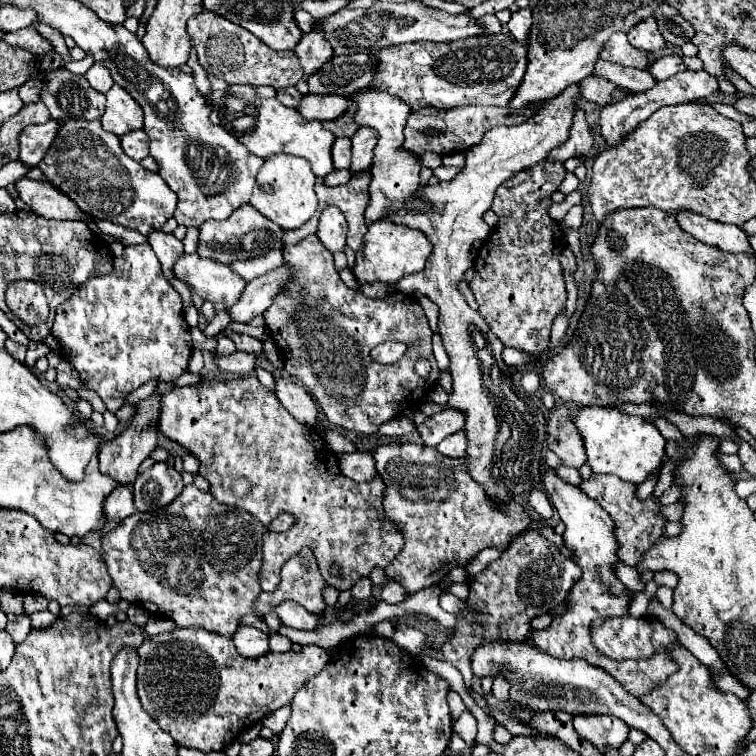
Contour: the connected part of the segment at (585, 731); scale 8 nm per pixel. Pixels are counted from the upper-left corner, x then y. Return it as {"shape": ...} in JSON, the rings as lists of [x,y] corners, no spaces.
{"shape":[[[609,714],[575,716],[573,726],[579,738],[595,744],[599,752],[605,752],[607,748],[617,750],[627,740],[629,734],[629,726]]]}

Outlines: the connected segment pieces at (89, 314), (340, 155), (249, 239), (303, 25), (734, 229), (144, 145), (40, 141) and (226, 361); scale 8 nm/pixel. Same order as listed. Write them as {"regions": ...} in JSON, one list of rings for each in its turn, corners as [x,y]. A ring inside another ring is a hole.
{"regions":[[[[149,244],[127,246],[125,252],[113,260],[111,274],[89,278],[85,284],[77,286],[73,296],[57,306],[51,336],[61,346],[61,358],[73,364],[81,376],[81,382],[95,390],[105,402],[107,410],[113,414],[125,406],[125,398],[133,390],[147,384],[149,380],[177,380],[183,372],[187,372],[193,352],[189,326],[183,318],[181,296],[177,296],[177,290],[169,284],[169,280],[165,280],[159,260]]],[[[337,138],[333,142],[333,162],[335,162],[335,168],[337,170],[343,170],[343,168],[349,168],[351,164],[351,140],[341,140]]],[[[245,204],[237,208],[227,220],[215,222],[207,220],[199,228],[199,250],[197,254],[221,264],[229,264],[233,260],[247,260],[247,258],[259,258],[267,254],[269,250],[283,248],[283,228],[273,224],[269,218],[259,214],[251,204]]],[[[303,9],[296,10],[294,17],[299,28],[305,34],[311,32],[313,24],[316,22],[315,18],[313,18],[307,11]]],[[[691,212],[677,214],[677,222],[685,232],[695,236],[703,244],[721,248],[723,252],[729,254],[749,254],[749,256],[755,254],[755,250],[747,240],[747,234],[739,226],[713,222],[701,214],[691,214]]],[[[133,130],[133,132],[125,134],[121,140],[123,140],[123,152],[129,158],[139,162],[145,156],[149,156],[149,138],[145,136],[143,130]]],[[[49,120],[47,124],[39,126],[27,126],[25,132],[21,132],[19,136],[19,160],[35,168],[45,156],[47,148],[51,146],[57,130],[59,130],[57,120]]],[[[235,352],[229,356],[215,356],[215,364],[221,372],[233,372],[233,374],[245,376],[255,368],[255,356],[247,354],[247,352]]]]}

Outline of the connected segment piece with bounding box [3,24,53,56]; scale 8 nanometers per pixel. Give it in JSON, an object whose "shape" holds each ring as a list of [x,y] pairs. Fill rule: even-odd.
{"shape":[[[35,24],[27,26],[27,28],[21,28],[21,30],[17,30],[17,32],[7,32],[7,34],[3,36],[3,40],[5,40],[7,44],[11,44],[13,48],[27,50],[27,52],[33,54],[33,56],[47,56],[49,52],[53,52],[51,42],[37,32],[37,26],[35,26]]]}

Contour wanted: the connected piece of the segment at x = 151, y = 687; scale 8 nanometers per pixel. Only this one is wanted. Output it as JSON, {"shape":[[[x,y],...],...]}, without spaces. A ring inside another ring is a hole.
{"shape":[[[175,628],[173,632],[165,632],[165,634],[157,634],[157,636],[149,636],[143,640],[143,644],[139,646],[139,656],[141,656],[141,664],[139,664],[139,670],[137,670],[137,692],[139,692],[139,700],[145,708],[145,712],[167,732],[173,736],[173,740],[179,744],[179,746],[187,746],[187,748],[197,748],[197,750],[203,750],[203,752],[211,752],[211,750],[225,750],[229,746],[229,742],[233,742],[239,732],[243,732],[245,728],[261,722],[261,718],[265,718],[267,714],[291,704],[293,700],[293,694],[309,680],[313,678],[317,672],[321,672],[321,668],[329,662],[329,654],[325,648],[321,646],[303,646],[299,652],[295,650],[289,650],[289,652],[283,652],[283,654],[275,654],[275,652],[269,652],[267,656],[261,656],[261,658],[253,658],[253,660],[247,660],[243,658],[231,640],[219,636],[219,634],[213,634],[213,632],[207,632],[205,628]]]}

